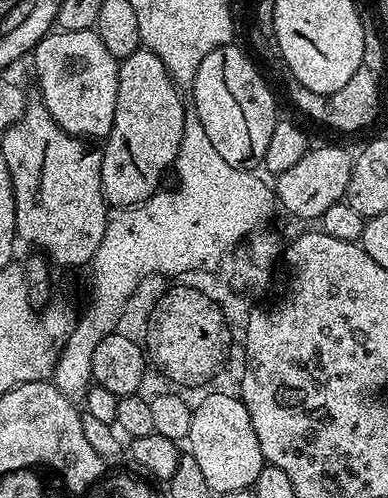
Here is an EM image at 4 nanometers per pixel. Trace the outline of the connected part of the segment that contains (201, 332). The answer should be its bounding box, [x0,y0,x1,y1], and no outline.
[148,293,226,385]

